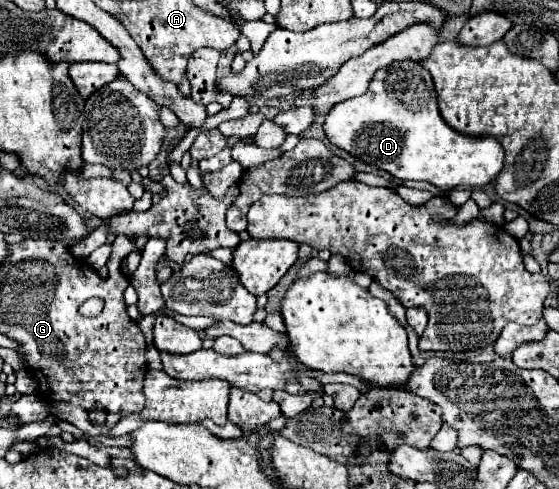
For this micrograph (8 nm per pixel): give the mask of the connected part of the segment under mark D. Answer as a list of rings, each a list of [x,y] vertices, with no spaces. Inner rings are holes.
[[[397,61],[389,69],[379,69],[367,89],[367,93],[353,97],[349,101],[337,103],[325,117],[323,131],[329,141],[357,159],[371,163],[383,171],[389,171],[397,179],[427,181],[445,191],[451,187],[483,187],[491,183],[505,165],[505,149],[493,137],[471,137],[449,127],[437,107],[437,95],[433,79],[427,69],[413,61]]]

